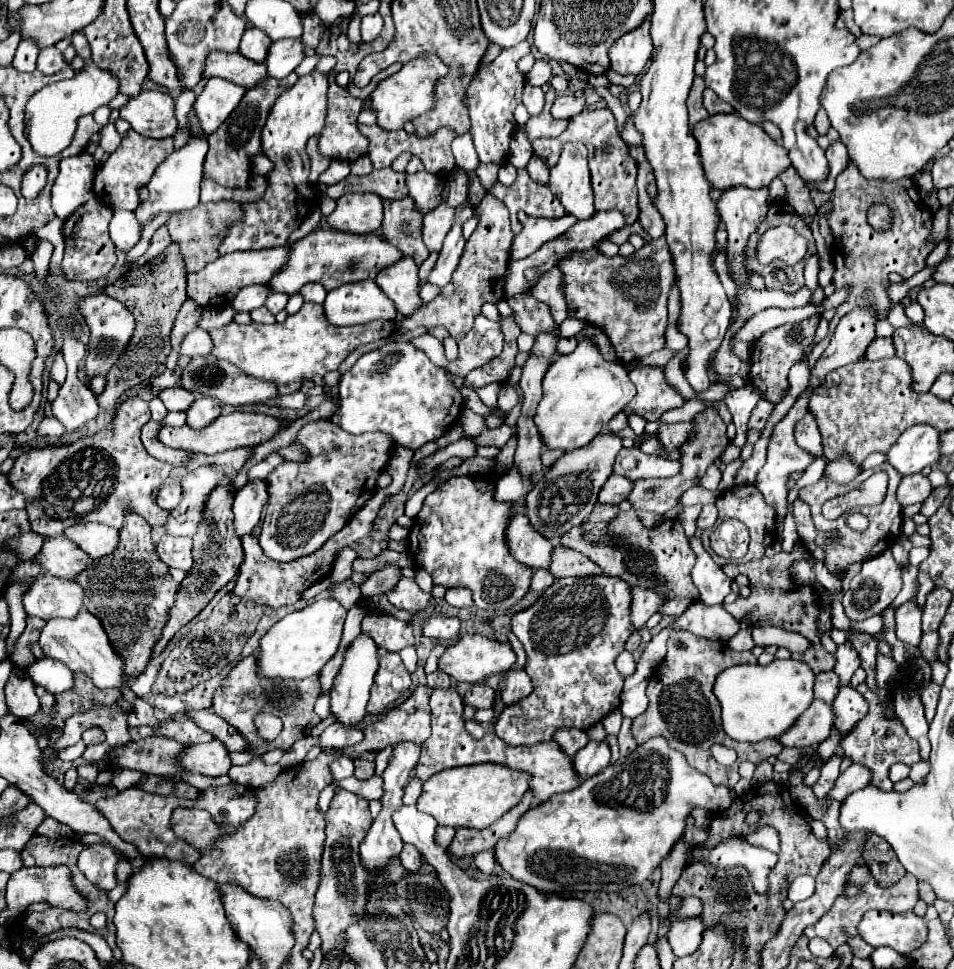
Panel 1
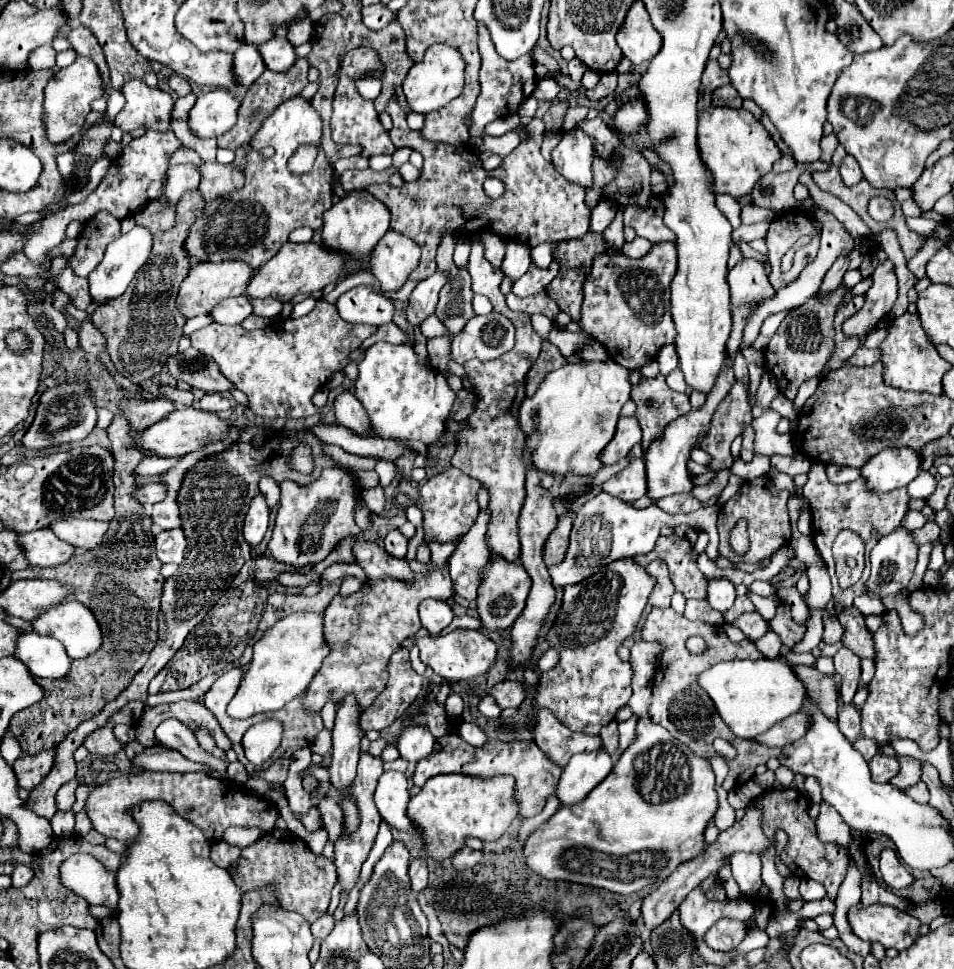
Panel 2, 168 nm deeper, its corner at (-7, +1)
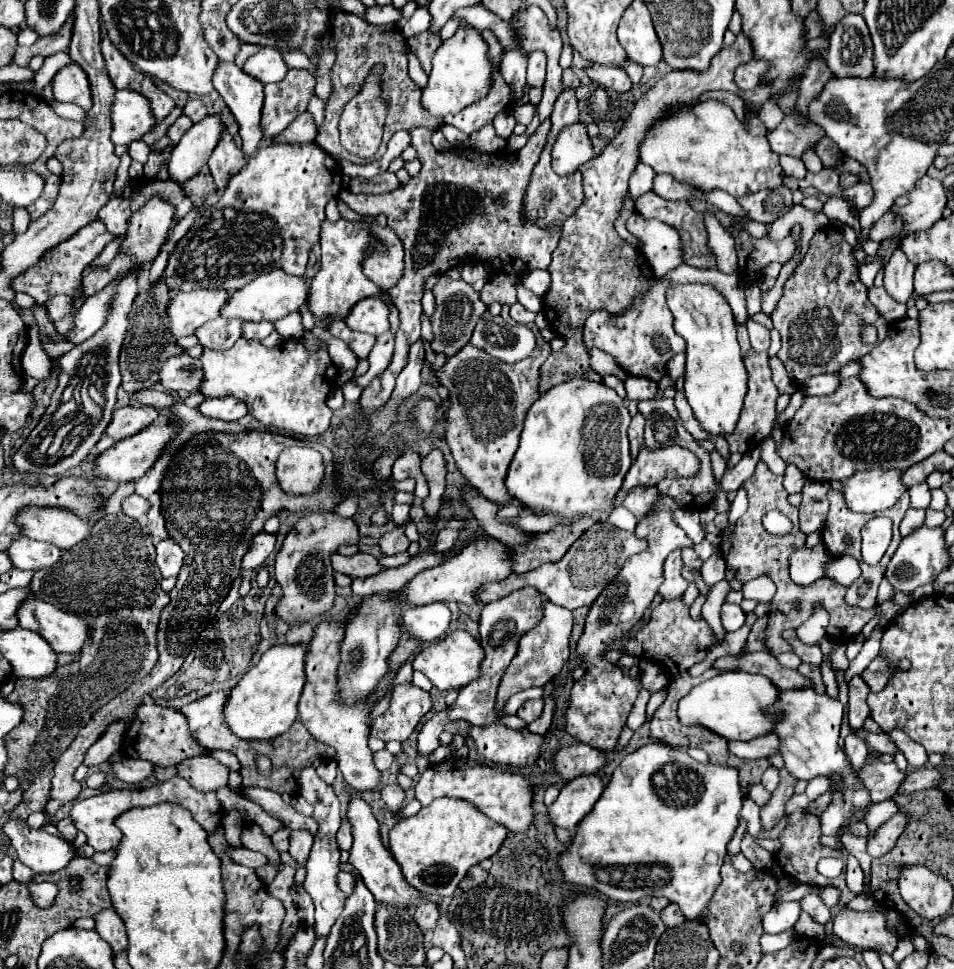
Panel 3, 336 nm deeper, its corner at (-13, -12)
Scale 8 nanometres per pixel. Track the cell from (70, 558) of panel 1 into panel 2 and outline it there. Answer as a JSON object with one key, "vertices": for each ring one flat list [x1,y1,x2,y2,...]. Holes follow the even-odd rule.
{"vertices":[[37,529,29,531,17,537,19,549,27,557,29,565,37,567,51,567,51,565,61,565,71,559,75,547,57,539,53,531,49,529]]}

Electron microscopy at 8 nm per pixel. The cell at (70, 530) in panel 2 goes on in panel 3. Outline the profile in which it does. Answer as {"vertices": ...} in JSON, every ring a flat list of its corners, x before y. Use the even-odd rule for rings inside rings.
{"vertices":[[27,508,19,514,17,522,23,526,23,534,31,540,55,544,61,550,69,550,87,538,89,524,69,510,61,508]]}

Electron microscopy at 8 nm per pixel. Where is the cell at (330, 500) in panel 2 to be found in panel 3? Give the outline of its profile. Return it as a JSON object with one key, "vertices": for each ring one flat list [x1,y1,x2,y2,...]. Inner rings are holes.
{"vertices":[[335,512,309,514,295,522,275,558,275,578,283,588,283,598,277,604,277,612,283,620,291,622,297,618,311,618,331,608,335,598,331,556,341,544,359,544,359,538,359,526,351,518,341,518]]}

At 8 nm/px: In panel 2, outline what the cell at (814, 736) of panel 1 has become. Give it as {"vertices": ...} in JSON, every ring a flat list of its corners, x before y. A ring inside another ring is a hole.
{"vertices":[[795,713,775,723,769,731,757,735,755,741,767,747,785,747,785,743,793,743,793,739,801,739,807,727,809,727,809,717,805,713]]}

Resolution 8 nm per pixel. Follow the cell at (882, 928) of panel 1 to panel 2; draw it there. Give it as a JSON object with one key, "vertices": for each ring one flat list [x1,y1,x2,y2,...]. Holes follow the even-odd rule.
{"vertices":[[857,903,847,911,849,925,855,935,865,941,879,941,883,947,903,951,917,941,921,923,891,905,863,905]]}

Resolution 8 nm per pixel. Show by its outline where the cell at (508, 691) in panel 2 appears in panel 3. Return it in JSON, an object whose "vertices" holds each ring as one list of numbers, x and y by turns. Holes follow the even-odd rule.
{"vertices":[[527,700,519,710,517,710,517,716,523,718,525,722,533,722,541,716,541,710,543,710,543,700]]}

